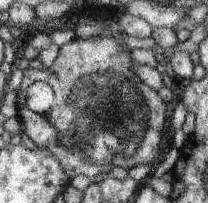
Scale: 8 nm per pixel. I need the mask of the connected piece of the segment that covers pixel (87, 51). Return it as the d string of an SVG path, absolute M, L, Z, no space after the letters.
M97 35L91 38L76 36L58 47L57 58L50 67L42 70L28 67L23 71L23 76L20 85L22 95L31 84L41 81L53 88L55 101L51 110L45 114L37 114L21 106L17 116L21 128L24 128L25 134L33 140L35 146L47 149L60 161L70 179L78 174L94 178L97 174L109 172L115 166L121 166L127 171L141 164L153 166L153 160L159 156L163 142L167 105L156 90L148 87L133 72L129 47L117 35Z

